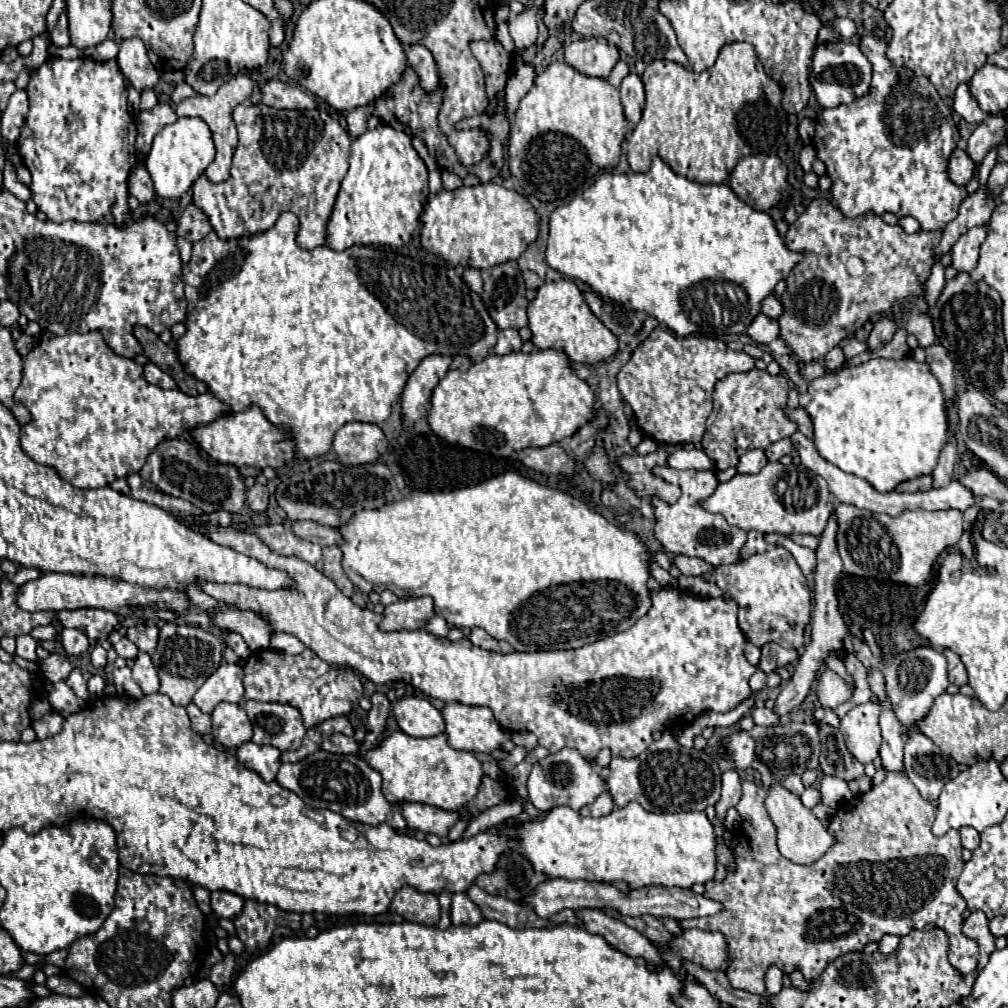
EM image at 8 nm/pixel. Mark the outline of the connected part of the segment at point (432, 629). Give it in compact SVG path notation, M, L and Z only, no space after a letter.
M435 615L435 617L425 625L425 629L427 629L429 633L433 633L433 635L445 637L447 631L449 631L449 625L447 625L447 621L445 621L441 615Z

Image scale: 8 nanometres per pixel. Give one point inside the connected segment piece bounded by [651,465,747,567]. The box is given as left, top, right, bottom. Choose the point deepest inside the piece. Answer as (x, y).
(687, 529)

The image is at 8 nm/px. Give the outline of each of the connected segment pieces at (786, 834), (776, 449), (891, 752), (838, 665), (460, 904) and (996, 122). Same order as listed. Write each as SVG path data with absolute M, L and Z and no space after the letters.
M773 783L769 787L767 799L765 799L765 807L769 811L769 817L771 817L773 825L777 827L779 851L789 861L799 863L799 865L811 865L819 857L823 857L825 851L835 843L833 835L821 825L821 821L811 813L811 809L807 809L801 803L801 799L797 795L789 793L789 789L785 789L781 783Z
M785 437L785 439L781 439L781 441L775 441L769 449L765 449L769 461L779 461L783 455L787 455L787 453L791 453L791 451L793 451L793 443L789 441L789 437Z
M881 699L881 731L883 731L883 745L881 745L881 761L889 771L903 771L903 725L897 721L891 701Z
M843 651L831 653L826 659L826 666L835 671L839 676L845 677L849 683L853 683L853 679L847 675L844 661L838 657L838 655L843 653Z
M455 893L451 901L451 923L453 925L477 925L479 921L483 921L479 907L465 893Z
M985 115L969 137L967 153L975 163L981 163L991 147L1003 143L1007 137L1007 121L1003 115Z

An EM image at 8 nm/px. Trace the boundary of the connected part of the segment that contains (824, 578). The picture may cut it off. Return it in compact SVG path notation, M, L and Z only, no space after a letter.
M833 513L833 517L829 517L827 521L827 527L821 535L821 543L817 547L817 571L815 571L815 611L813 611L813 637L811 637L811 643L807 645L805 653L799 657L799 663L795 667L795 673L791 677L791 681L785 685L785 689L781 689L779 697L775 699L775 707L773 707L773 713L777 713L777 717L783 717L785 713L789 713L791 709L799 707L803 703L803 699L807 697L809 693L809 687L811 687L811 681L815 679L821 663L825 661L827 653L833 651L833 649L841 649L843 647L843 639L845 639L845 621L839 613L839 607L837 607L837 579L843 575L843 563L841 563L841 557L837 553L837 517Z

